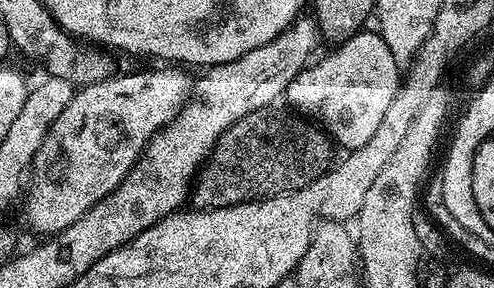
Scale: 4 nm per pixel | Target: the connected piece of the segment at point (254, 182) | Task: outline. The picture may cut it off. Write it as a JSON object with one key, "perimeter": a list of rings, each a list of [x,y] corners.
{"perimeter":[[[271,107],[252,111],[252,115],[244,115],[244,119],[232,123],[232,127],[228,127],[228,131],[220,135],[220,139],[214,145],[213,153],[198,170],[198,176],[192,186],[194,209],[219,209],[229,205],[239,205],[242,201],[251,199],[289,195],[298,189],[307,189],[314,180],[326,172],[328,163],[333,162],[335,157],[330,150],[331,142],[321,141],[317,137],[317,133],[320,133],[319,126],[301,116],[294,115],[294,118],[290,118],[289,112],[277,113],[276,110],[277,108]]]}

